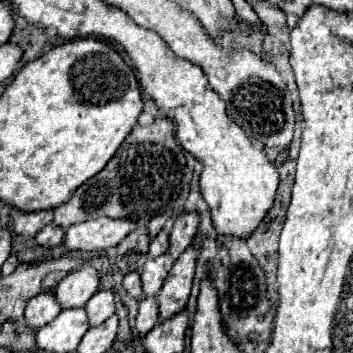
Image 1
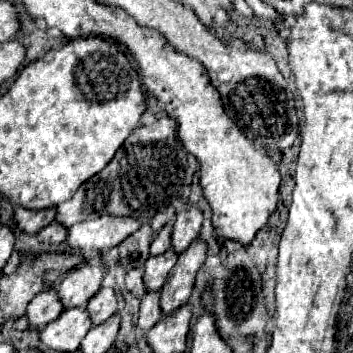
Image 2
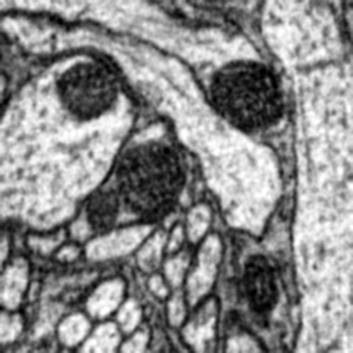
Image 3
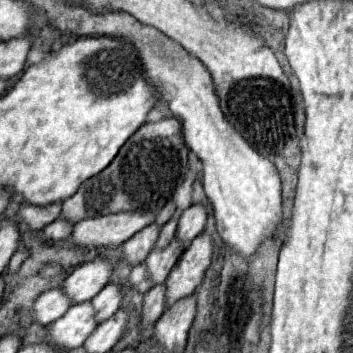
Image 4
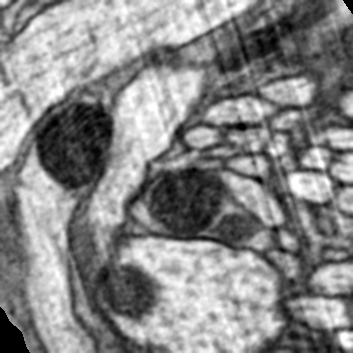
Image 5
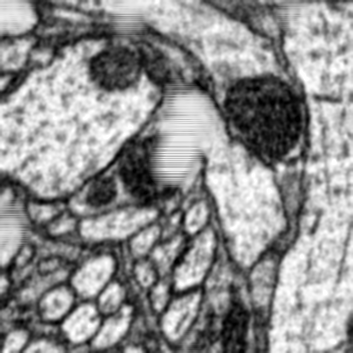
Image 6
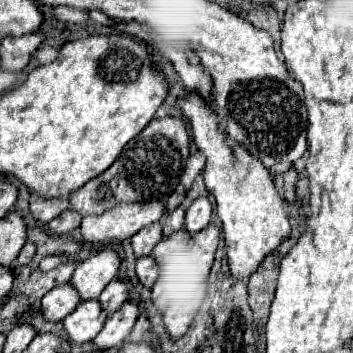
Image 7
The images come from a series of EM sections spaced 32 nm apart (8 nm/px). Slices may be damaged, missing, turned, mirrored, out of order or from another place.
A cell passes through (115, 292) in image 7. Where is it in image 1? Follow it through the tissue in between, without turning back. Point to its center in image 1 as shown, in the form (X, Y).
(102, 306)

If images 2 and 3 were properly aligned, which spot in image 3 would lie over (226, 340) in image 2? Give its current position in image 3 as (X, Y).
(255, 328)

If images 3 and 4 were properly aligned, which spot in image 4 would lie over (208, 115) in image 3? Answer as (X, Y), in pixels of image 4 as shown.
(219, 122)

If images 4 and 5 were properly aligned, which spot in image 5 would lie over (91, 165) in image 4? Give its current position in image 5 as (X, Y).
(218, 252)

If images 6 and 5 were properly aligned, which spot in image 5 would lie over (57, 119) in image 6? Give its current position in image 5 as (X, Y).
(201, 307)

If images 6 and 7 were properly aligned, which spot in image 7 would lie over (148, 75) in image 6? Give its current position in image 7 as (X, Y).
(148, 75)

